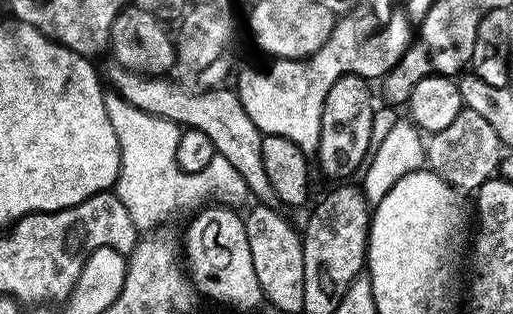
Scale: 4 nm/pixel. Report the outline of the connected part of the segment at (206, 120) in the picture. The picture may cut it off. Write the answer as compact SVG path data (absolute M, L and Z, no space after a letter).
M115 64L109 66L108 74L106 70L107 85L119 94L122 100L134 104L134 108L138 108L142 112L162 116L181 128L206 132L206 136L210 136L210 140L216 145L216 152L226 160L230 160L230 164L234 164L234 168L238 168L242 180L246 180L249 195L253 199L256 198L257 203L265 206L275 207L277 205L274 188L270 188L262 168L264 135L254 124L254 120L250 120L250 116L246 116L246 108L242 108L242 100L235 89L221 88L197 92L186 89L168 76L148 78L144 74L130 72Z

